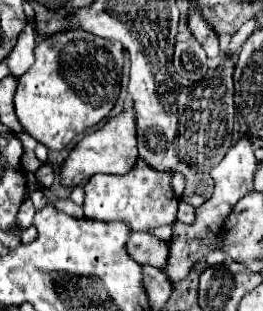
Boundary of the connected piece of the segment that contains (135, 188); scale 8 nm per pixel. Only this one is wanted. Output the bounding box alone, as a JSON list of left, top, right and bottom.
[85,158,179,232]

